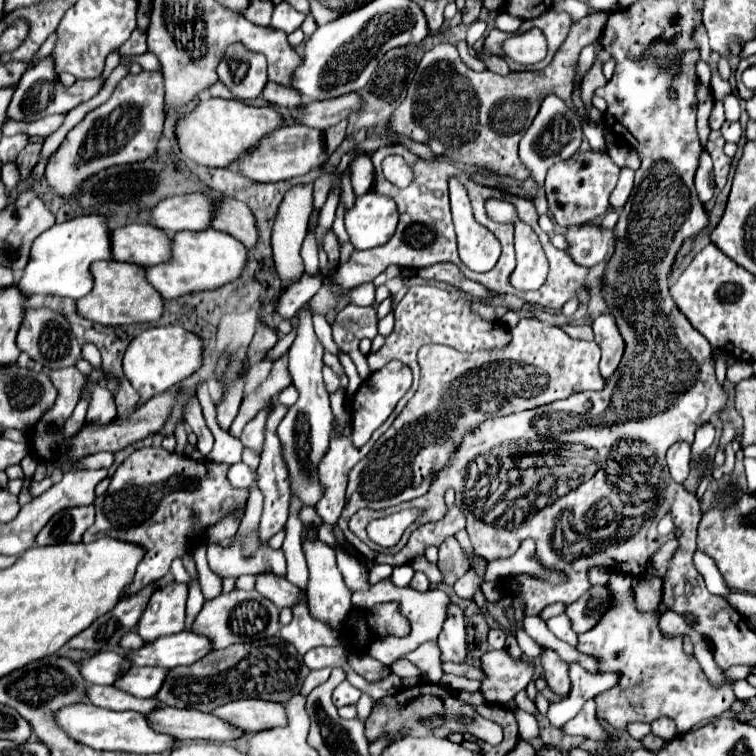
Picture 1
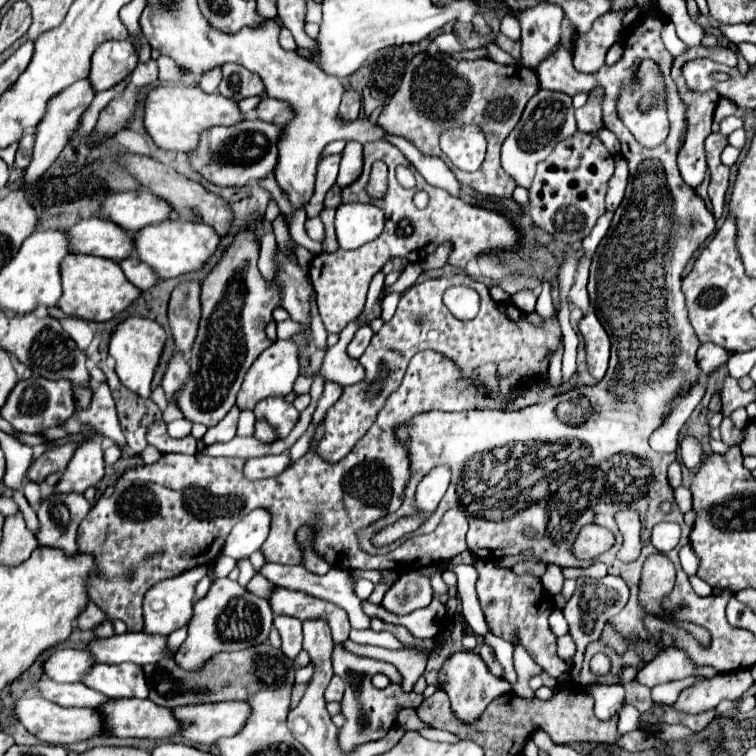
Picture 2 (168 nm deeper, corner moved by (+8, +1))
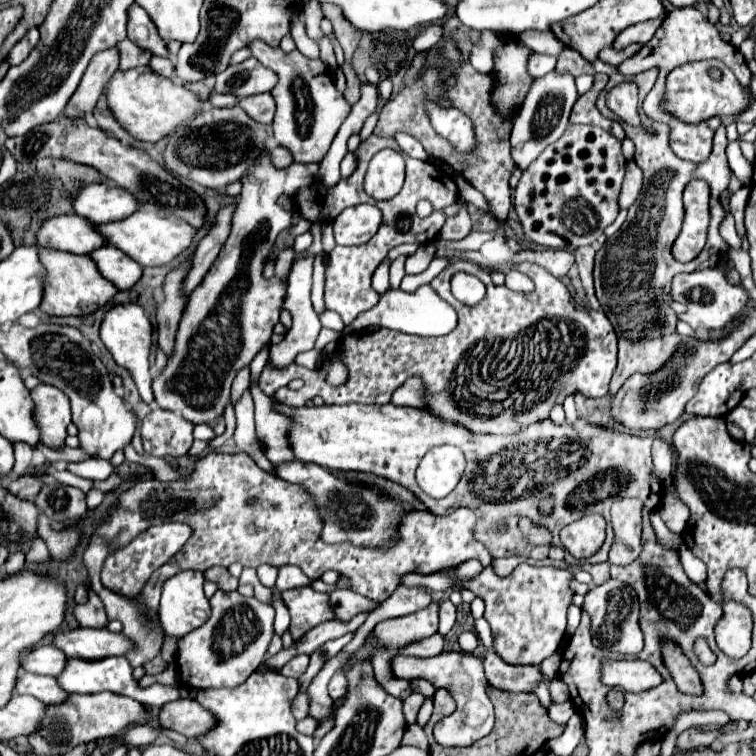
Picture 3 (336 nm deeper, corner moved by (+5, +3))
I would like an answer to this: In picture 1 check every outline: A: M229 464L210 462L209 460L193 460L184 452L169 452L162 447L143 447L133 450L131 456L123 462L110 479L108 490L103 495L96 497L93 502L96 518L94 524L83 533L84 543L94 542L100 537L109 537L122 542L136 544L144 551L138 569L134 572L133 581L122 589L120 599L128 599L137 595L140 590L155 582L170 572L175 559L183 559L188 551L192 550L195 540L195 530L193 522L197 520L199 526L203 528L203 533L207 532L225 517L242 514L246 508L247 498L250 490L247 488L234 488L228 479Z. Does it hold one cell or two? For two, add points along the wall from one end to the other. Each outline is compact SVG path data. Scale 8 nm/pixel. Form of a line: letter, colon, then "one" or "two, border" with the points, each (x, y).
A: one

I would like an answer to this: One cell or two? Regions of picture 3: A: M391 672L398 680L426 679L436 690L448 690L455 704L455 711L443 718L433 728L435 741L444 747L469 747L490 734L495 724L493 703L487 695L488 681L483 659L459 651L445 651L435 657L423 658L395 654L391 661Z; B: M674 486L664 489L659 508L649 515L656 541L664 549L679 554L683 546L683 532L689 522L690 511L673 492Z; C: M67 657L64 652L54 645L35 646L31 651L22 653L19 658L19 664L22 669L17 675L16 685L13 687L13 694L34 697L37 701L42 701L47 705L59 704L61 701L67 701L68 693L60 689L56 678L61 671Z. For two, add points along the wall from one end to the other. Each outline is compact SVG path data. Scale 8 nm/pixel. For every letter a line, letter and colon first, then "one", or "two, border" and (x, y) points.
A: one
B: two, border (659, 508), (661, 520), (672, 531), (678, 532), (681, 535)
C: two, border (22, 671), (51, 675), (54, 678)

